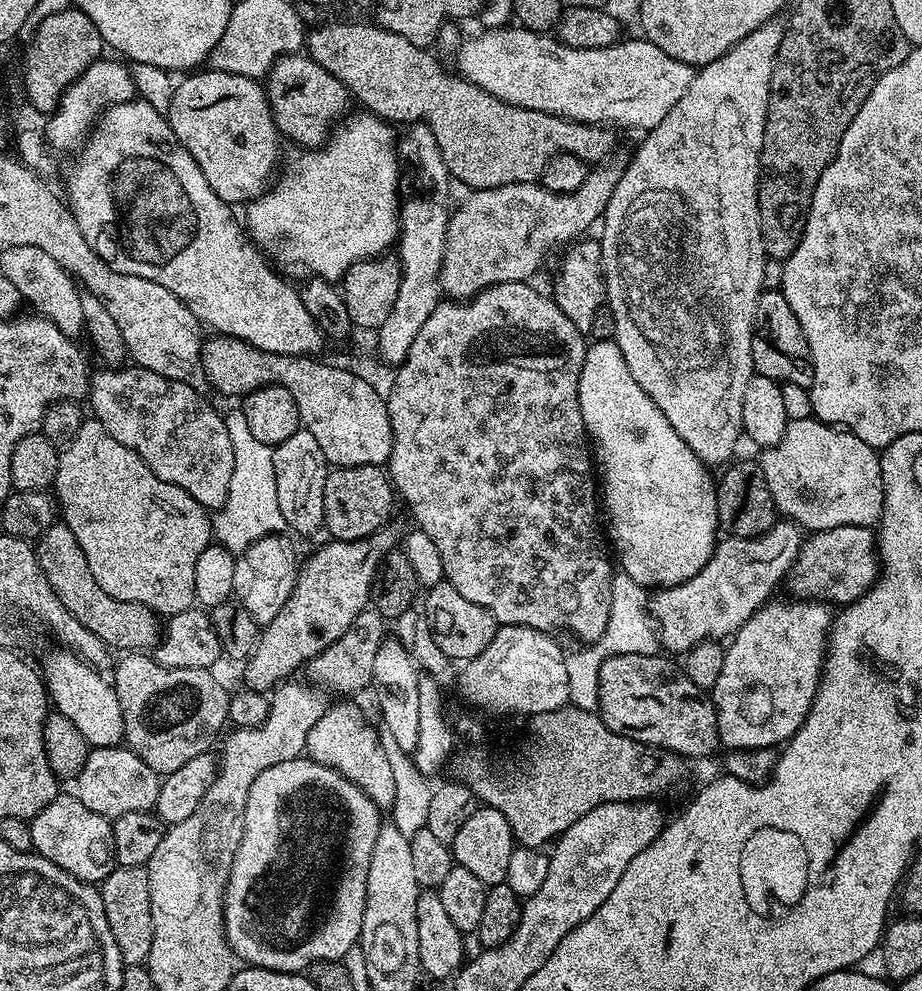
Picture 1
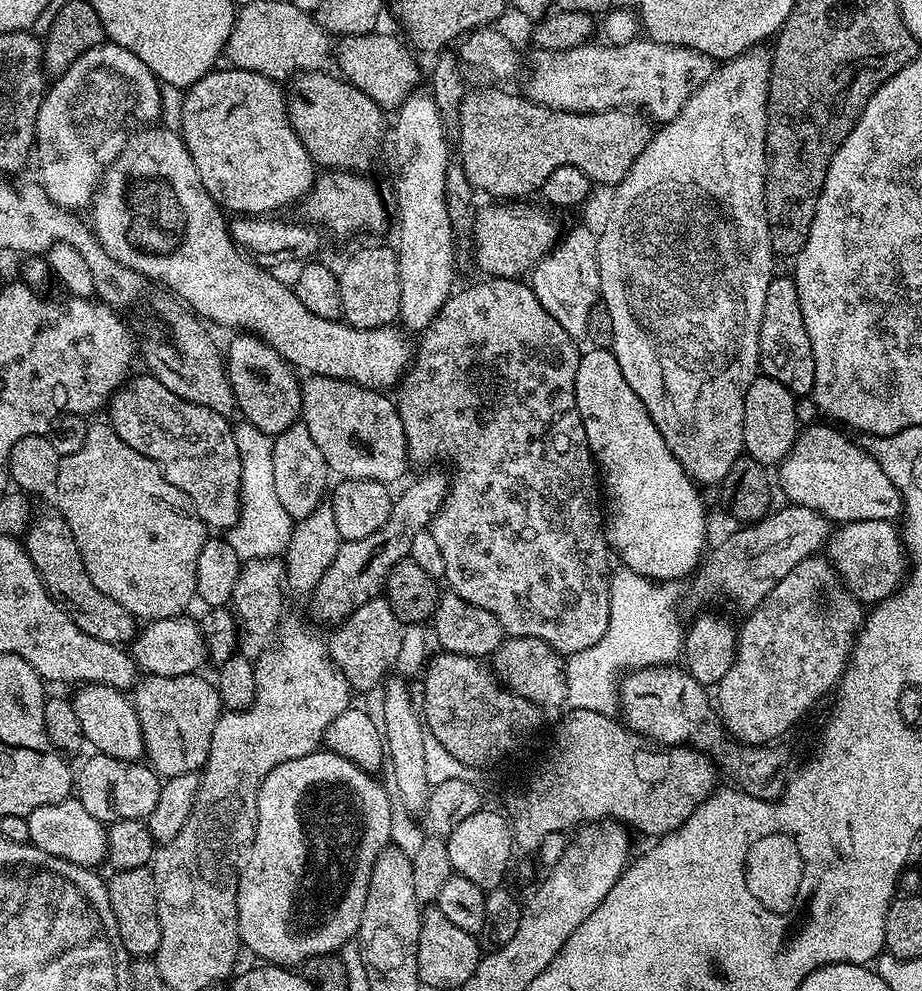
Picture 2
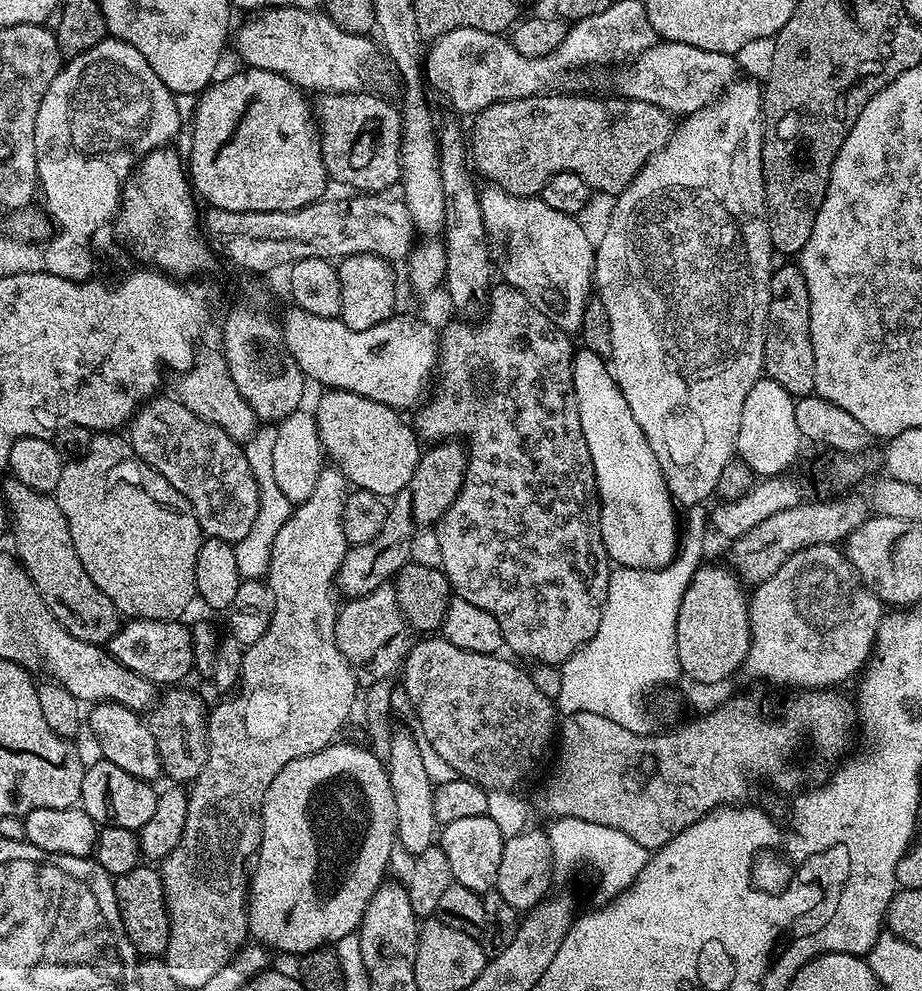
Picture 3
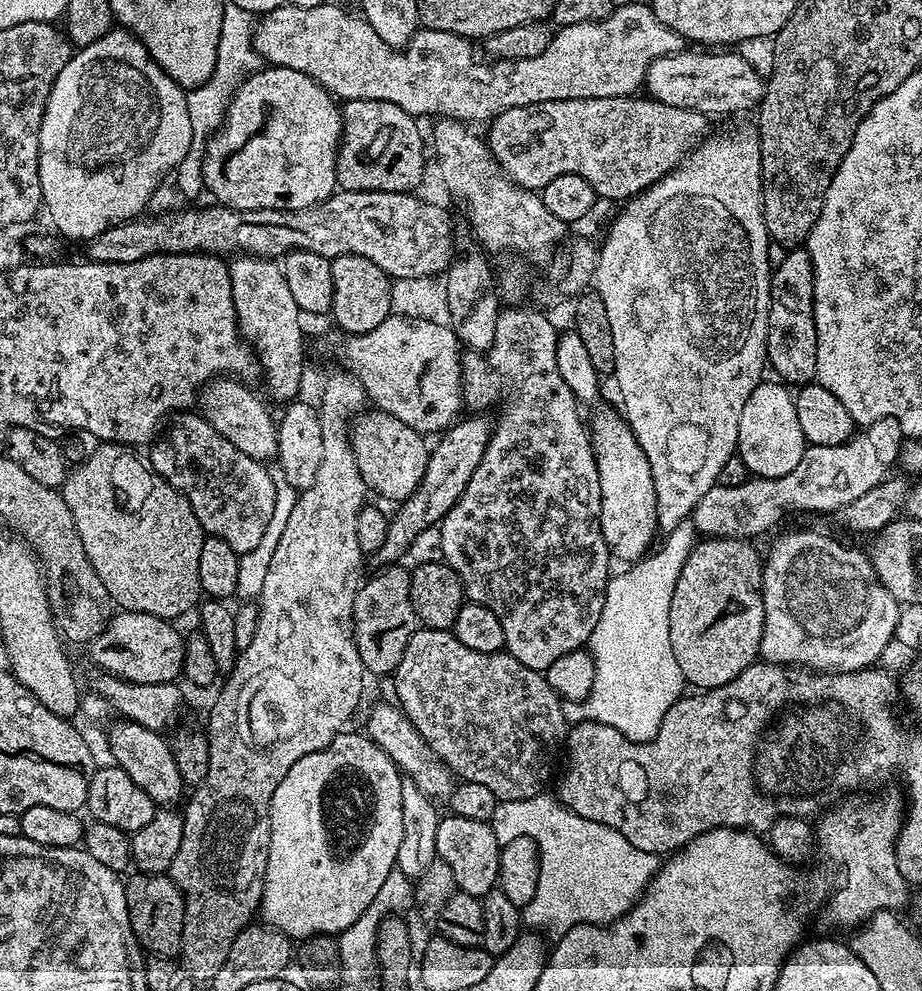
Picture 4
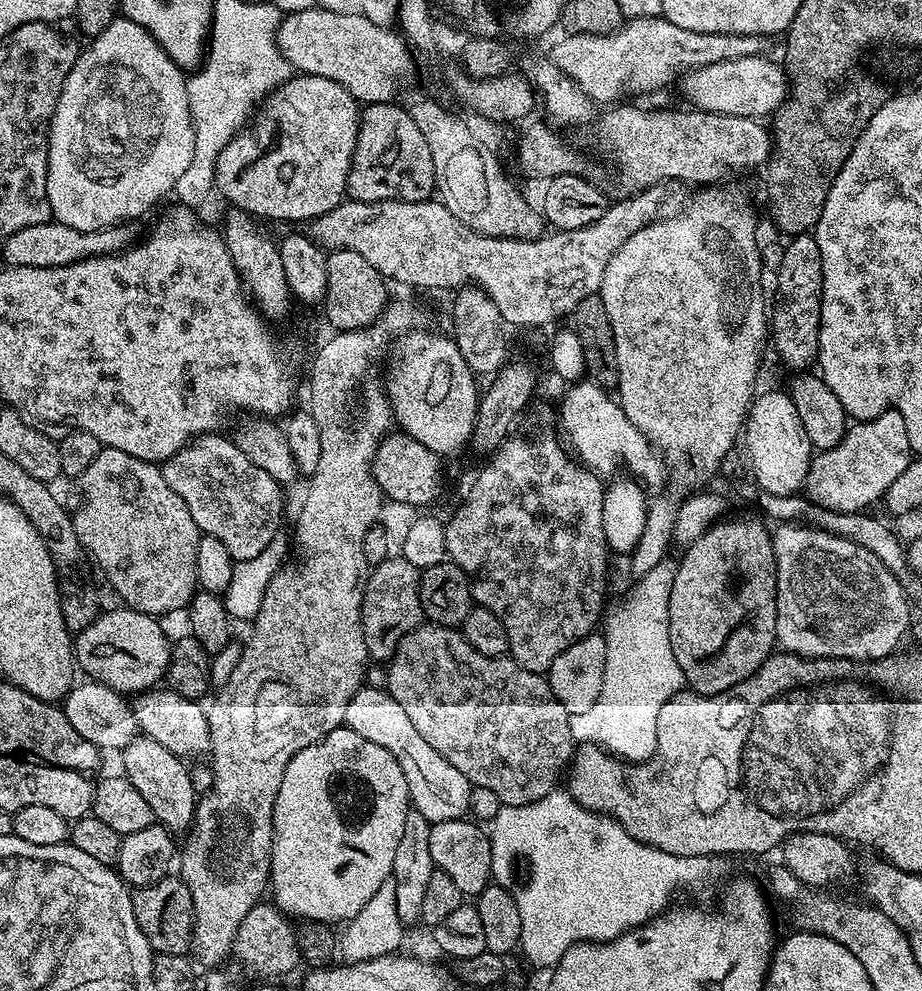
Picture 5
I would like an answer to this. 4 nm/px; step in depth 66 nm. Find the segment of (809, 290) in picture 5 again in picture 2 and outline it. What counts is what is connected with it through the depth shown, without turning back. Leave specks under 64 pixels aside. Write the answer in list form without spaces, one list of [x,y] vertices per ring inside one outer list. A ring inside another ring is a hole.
[[[791,275],[773,276],[766,290],[766,306],[760,323],[760,372],[780,382],[796,398],[809,395],[814,386],[814,354],[810,334],[798,302],[798,286]]]

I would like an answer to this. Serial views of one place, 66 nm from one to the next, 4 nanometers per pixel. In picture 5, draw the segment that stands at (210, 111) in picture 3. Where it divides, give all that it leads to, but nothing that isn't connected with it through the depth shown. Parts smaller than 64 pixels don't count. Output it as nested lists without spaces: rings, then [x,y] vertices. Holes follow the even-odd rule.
[[[293,75],[292,79],[286,81],[285,84],[281,84],[279,88],[269,92],[264,97],[259,107],[255,109],[254,119],[251,121],[250,127],[247,130],[241,131],[240,135],[234,137],[218,154],[216,182],[214,185],[215,191],[217,193],[220,191],[229,200],[227,203],[231,207],[241,208],[249,216],[255,216],[257,218],[263,218],[265,216],[268,220],[305,220],[305,222],[317,220],[322,214],[334,210],[334,206],[343,204],[346,199],[348,171],[352,165],[352,155],[354,154],[356,139],[358,138],[361,111],[361,105],[346,89],[338,86],[338,82],[330,82],[330,78],[322,78],[321,76]]]

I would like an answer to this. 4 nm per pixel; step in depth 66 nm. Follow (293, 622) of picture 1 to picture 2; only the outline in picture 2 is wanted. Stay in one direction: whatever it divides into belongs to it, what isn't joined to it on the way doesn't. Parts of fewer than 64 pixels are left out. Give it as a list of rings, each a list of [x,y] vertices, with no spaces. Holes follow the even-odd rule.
[[[424,470],[417,480],[412,480],[392,501],[392,509],[386,518],[386,522],[378,530],[374,530],[374,534],[366,534],[366,538],[358,538],[357,540],[343,541],[338,550],[338,554],[334,554],[334,560],[330,562],[330,566],[326,566],[326,570],[322,574],[320,580],[316,583],[316,589],[310,593],[310,601],[312,600],[312,612],[321,620],[322,623],[335,626],[341,620],[345,620],[347,616],[358,606],[362,606],[362,602],[370,602],[377,599],[381,595],[384,587],[384,579],[388,577],[388,571],[392,569],[397,562],[405,559],[410,550],[410,542],[414,542],[414,534],[425,531],[431,525],[433,517],[436,516],[441,505],[444,504],[445,497],[448,496],[448,485],[450,476],[447,471],[444,472],[428,472],[432,470]]]

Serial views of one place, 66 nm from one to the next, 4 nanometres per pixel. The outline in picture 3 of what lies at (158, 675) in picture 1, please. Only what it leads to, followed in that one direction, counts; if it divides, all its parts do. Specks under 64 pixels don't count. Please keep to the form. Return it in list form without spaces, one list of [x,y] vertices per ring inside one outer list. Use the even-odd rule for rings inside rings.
[[[172,688],[165,697],[159,699],[148,716],[148,725],[155,738],[155,745],[158,746],[160,764],[163,773],[167,774],[178,784],[186,784],[195,780],[196,776],[201,772],[202,766],[205,765],[208,757],[208,725],[207,713],[208,708],[205,707],[201,698],[183,688]]]

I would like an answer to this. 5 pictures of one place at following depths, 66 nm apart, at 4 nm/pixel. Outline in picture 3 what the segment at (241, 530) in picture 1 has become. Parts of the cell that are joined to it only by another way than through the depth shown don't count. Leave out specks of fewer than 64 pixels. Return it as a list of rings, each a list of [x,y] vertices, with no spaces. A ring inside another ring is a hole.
[[[272,426],[261,427],[249,440],[243,441],[244,457],[252,473],[256,475],[256,486],[260,490],[260,505],[254,518],[254,526],[250,526],[250,534],[246,538],[235,541],[234,547],[238,558],[238,570],[245,581],[267,577],[270,566],[270,554],[274,550],[274,538],[278,538],[278,530],[291,516],[294,505],[279,490],[274,480],[273,449],[276,429]]]

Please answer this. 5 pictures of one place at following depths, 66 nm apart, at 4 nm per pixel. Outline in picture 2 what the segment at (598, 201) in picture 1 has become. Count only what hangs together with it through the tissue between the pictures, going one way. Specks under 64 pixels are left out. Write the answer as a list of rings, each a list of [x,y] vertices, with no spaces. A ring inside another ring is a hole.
[[[488,202],[484,209],[481,207],[475,213],[470,241],[476,247],[476,264],[485,277],[523,277],[555,248],[558,231],[553,213],[528,203],[532,202]]]

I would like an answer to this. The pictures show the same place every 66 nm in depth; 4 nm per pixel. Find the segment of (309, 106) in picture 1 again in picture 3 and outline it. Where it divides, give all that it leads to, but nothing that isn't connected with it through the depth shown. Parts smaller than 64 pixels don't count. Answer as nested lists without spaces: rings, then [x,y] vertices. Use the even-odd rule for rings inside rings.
[[[361,90],[358,92],[325,92],[317,95],[314,100],[314,115],[318,125],[318,135],[320,137],[320,149],[324,155],[324,165],[328,171],[329,181],[340,184],[345,184],[346,187],[352,188],[348,190],[355,190],[360,194],[384,194],[389,190],[391,184],[394,186],[401,183],[401,169],[400,169],[400,147],[403,144],[403,122],[401,120],[401,109],[395,108],[388,100],[383,100],[380,96],[375,96],[374,93],[368,92],[372,90]]]

